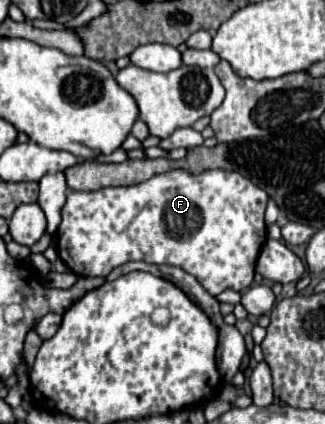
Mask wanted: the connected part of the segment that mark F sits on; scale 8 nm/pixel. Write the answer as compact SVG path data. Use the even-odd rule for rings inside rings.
M170 170L134 186L102 188L96 192L70 190L62 208L56 250L64 264L78 276L106 278L114 268L132 260L142 260L150 264L182 266L186 272L194 274L212 296L228 288L242 292L254 282L256 258L266 242L266 202L268 194L264 190L254 186L246 176L226 170L206 170L202 174Z

